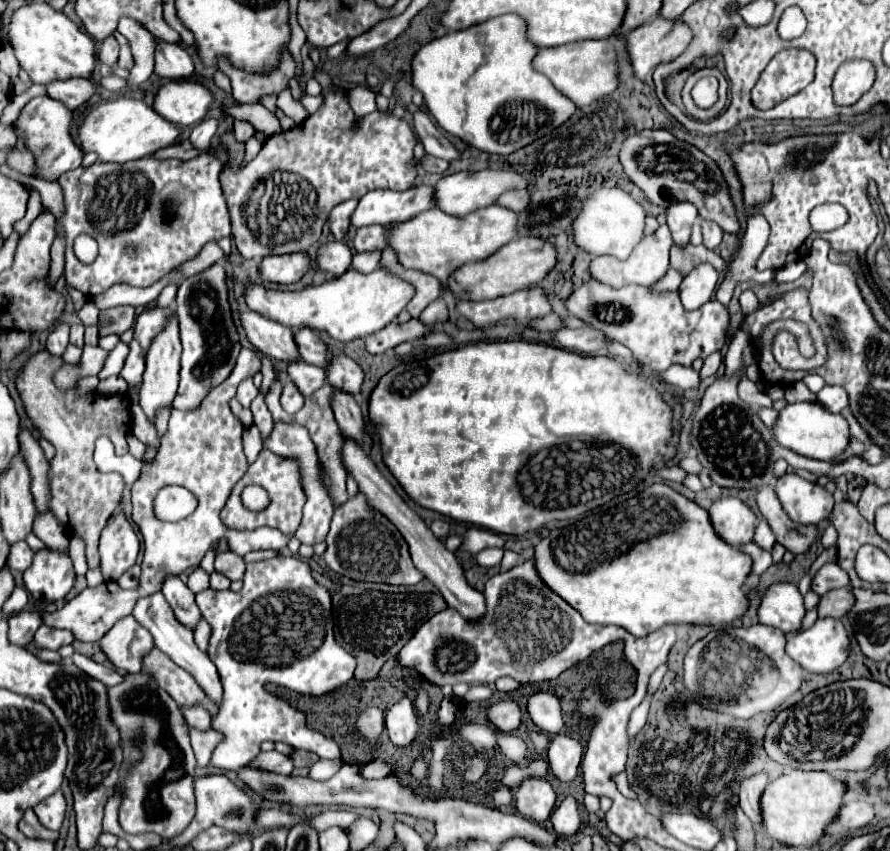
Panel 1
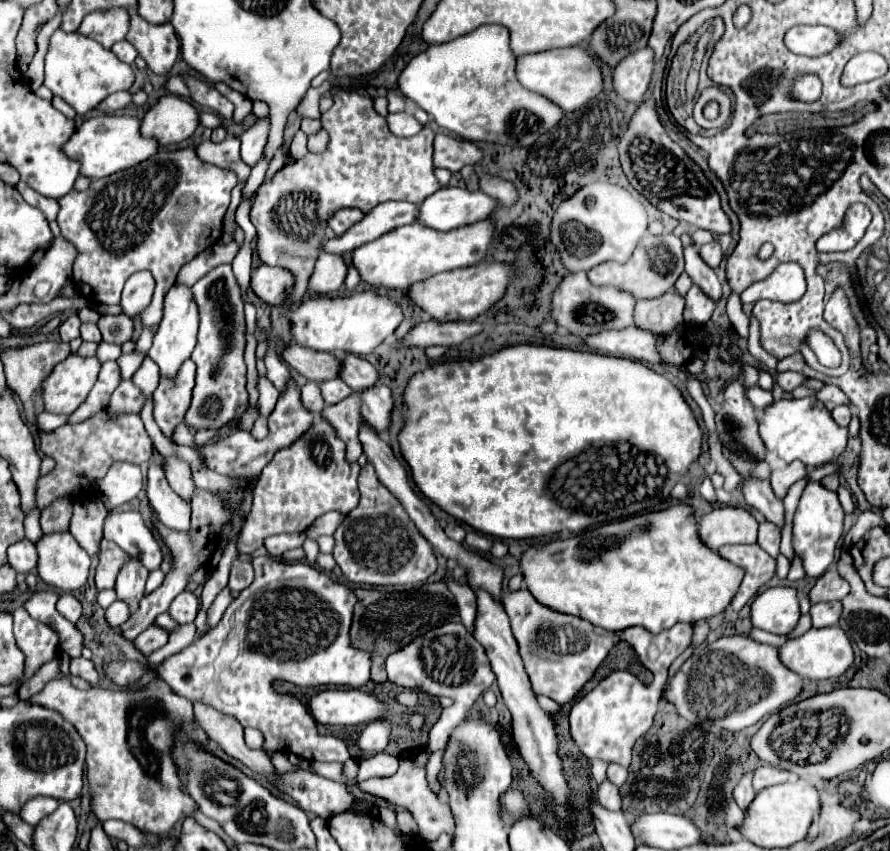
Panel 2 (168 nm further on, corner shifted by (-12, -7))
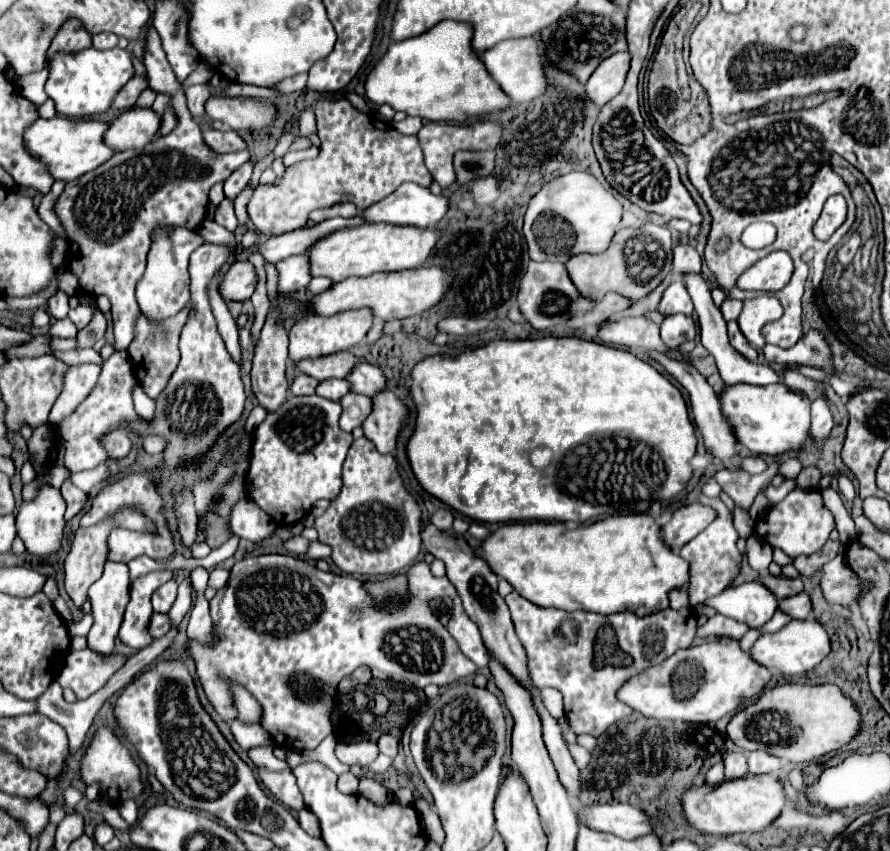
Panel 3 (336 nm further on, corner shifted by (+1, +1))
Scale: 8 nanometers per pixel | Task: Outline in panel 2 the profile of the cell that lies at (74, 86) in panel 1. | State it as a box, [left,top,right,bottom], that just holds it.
[99,92,133,114]

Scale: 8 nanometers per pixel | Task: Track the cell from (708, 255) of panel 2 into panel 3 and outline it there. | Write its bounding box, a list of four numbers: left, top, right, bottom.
[674,244,702,276]

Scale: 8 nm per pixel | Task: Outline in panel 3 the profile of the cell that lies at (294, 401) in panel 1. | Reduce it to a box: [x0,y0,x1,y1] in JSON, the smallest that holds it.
[290,374,318,396]

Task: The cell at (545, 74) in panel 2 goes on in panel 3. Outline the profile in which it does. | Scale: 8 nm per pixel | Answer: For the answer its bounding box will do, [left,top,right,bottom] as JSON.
[482,38,550,104]

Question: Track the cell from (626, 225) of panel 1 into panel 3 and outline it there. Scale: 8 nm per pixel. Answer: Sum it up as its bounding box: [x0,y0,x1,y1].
[524,172,624,262]

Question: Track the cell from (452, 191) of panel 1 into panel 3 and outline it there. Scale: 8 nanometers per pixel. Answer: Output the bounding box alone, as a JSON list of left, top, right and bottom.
[364,184,448,228]

